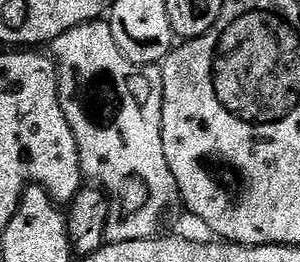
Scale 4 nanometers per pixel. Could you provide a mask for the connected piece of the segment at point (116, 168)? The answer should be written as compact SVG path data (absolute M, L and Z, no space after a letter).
M104 19L81 23L65 31L50 43L49 52L57 65L57 93L63 114L75 134L82 173L86 177L94 176L98 185L105 184L101 186L109 200L106 241L118 244L156 237L169 203L177 196L177 183L169 169L167 154L163 154L161 68L131 63L119 50L109 23Z

